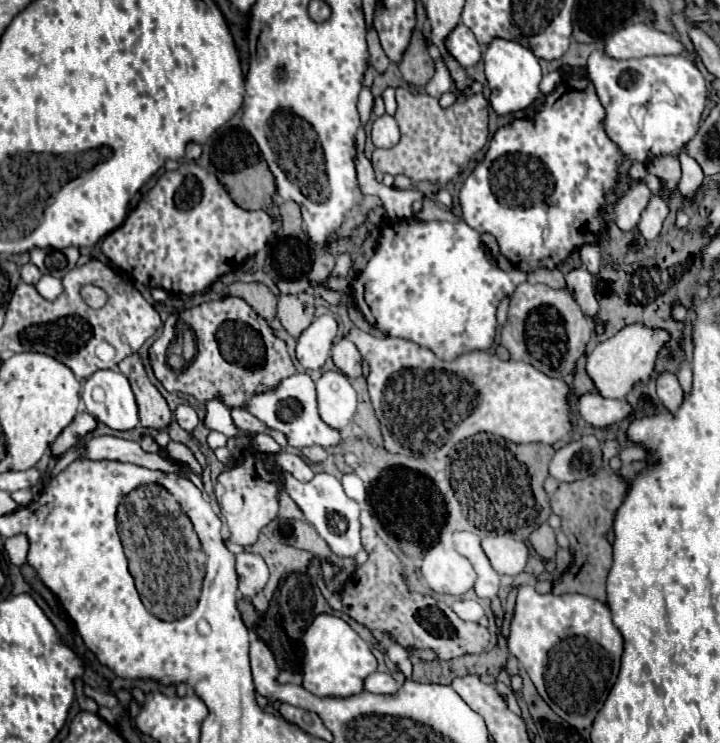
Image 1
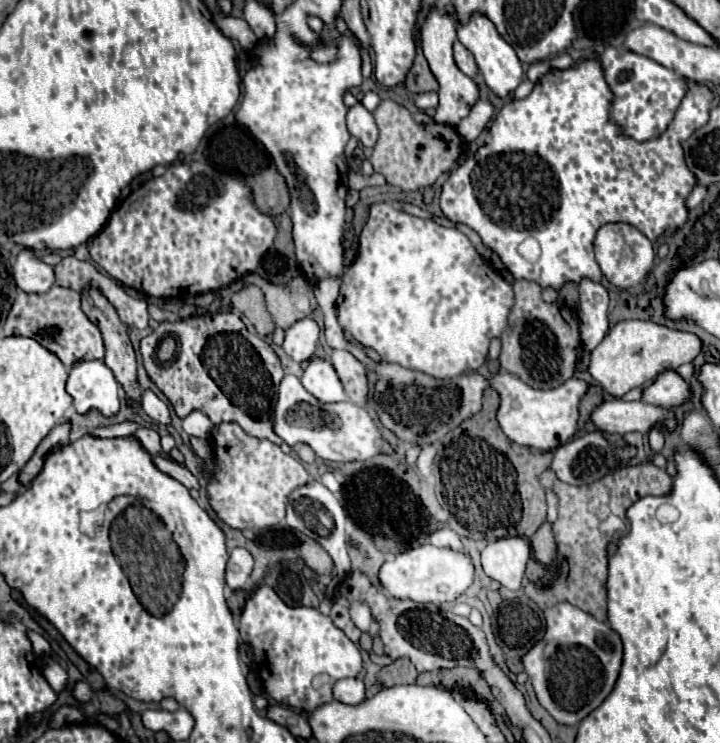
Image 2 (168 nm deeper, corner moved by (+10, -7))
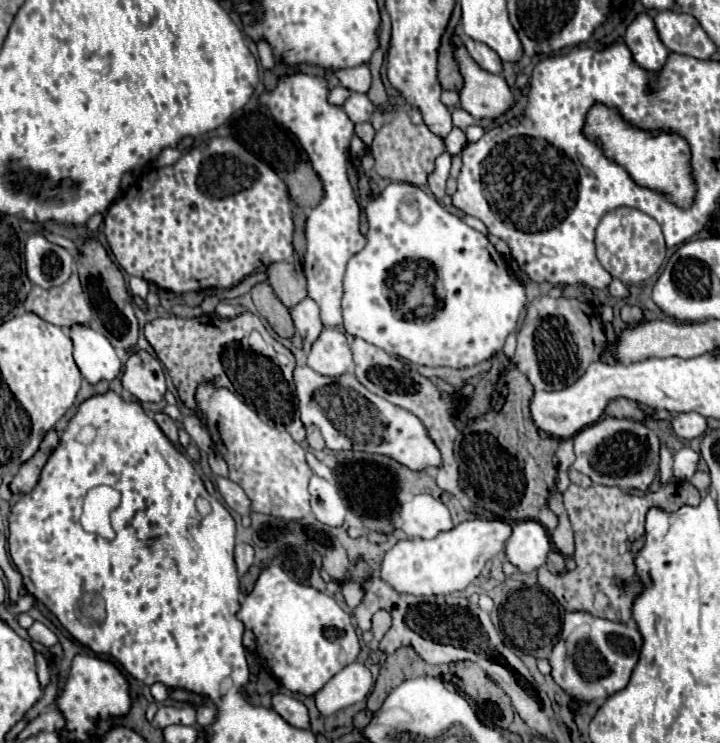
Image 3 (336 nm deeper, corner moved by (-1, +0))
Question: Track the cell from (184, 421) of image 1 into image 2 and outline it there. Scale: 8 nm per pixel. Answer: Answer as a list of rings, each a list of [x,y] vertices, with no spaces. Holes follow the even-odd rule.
[[[145,389],[143,393],[141,393],[141,401],[139,401],[139,407],[141,407],[141,411],[143,413],[147,413],[153,421],[157,421],[157,423],[163,423],[163,425],[167,425],[167,423],[171,423],[171,419],[169,419],[169,409],[167,409],[167,405],[151,391],[151,389]]]

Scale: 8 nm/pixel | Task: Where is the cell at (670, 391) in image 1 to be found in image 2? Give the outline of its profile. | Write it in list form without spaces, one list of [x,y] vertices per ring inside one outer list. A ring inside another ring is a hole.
[[[659,427],[649,431],[649,445],[651,445],[653,453],[659,453],[663,449],[663,431]]]

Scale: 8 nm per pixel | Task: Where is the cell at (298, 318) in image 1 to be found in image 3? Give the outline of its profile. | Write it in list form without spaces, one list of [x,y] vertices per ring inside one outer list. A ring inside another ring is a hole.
[[[276,262],[268,266],[268,282],[274,288],[280,302],[294,308],[308,296],[306,276],[296,276],[296,268],[288,262]]]

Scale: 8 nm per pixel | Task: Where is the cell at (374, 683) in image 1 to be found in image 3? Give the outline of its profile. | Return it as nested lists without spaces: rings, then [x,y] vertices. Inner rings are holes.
[[[356,662],[348,668],[340,670],[318,694],[316,694],[316,706],[318,710],[328,716],[340,708],[352,706],[356,702],[362,702],[368,692],[374,686],[372,672],[366,664]]]

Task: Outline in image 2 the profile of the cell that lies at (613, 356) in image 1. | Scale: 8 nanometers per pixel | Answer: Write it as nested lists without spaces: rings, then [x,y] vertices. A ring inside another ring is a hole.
[[[619,321],[613,329],[609,329],[605,339],[593,349],[589,373],[605,391],[609,391],[613,397],[621,397],[629,389],[641,387],[643,383],[651,381],[657,373],[661,373],[665,369],[677,369],[683,363],[691,363],[701,353],[701,349],[703,349],[703,341],[695,333],[669,329],[669,327],[657,325],[653,321]]]

